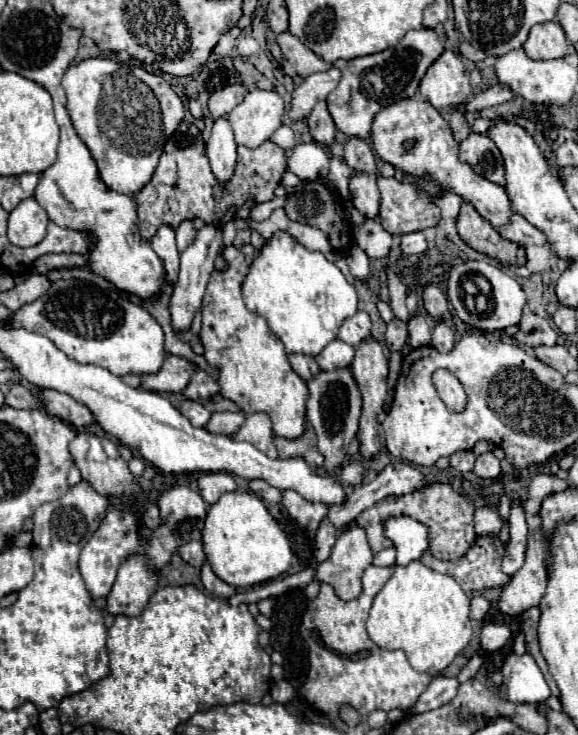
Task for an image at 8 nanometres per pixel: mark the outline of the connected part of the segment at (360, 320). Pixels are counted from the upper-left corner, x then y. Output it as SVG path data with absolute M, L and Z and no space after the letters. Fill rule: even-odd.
M357 311L353 317L349 317L341 325L339 339L353 345L353 347L357 347L361 341L371 337L371 329L373 329L373 323L371 323L369 315L365 311Z

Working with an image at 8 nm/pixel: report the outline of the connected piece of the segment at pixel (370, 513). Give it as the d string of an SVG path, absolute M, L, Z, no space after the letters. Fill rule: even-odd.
M429 483L427 487L413 491L411 495L395 495L391 499L383 499L383 501L375 503L375 507L369 507L367 511L359 513L359 517L355 521L367 531L371 551L379 553L381 549L393 547L391 539L385 537L383 523L389 517L407 515L407 517L427 525L429 539L431 539L431 547L427 549L427 553L431 553L433 557L437 557L441 561L455 561L455 559L463 557L467 553L467 547L471 547L471 543L475 543L475 539L477 539L475 529L473 529L473 513L475 513L475 505L467 493L459 491L451 483Z

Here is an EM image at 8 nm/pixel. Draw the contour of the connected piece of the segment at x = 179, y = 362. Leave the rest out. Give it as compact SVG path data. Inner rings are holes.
M167 357L159 373L143 375L143 389L157 391L157 393L183 393L191 375L195 373L197 365L183 357Z

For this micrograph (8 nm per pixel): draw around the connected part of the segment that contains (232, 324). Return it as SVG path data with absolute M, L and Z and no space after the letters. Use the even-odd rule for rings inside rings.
M225 247L223 257L229 263L229 269L219 273L213 271L209 279L209 289L203 297L203 327L199 339L205 347L205 359L219 373L221 395L239 405L245 415L267 413L273 421L273 433L285 439L299 439L305 431L307 415L307 383L295 375L291 369L283 343L269 331L265 319L251 313L241 297L241 285L249 271L239 249Z

